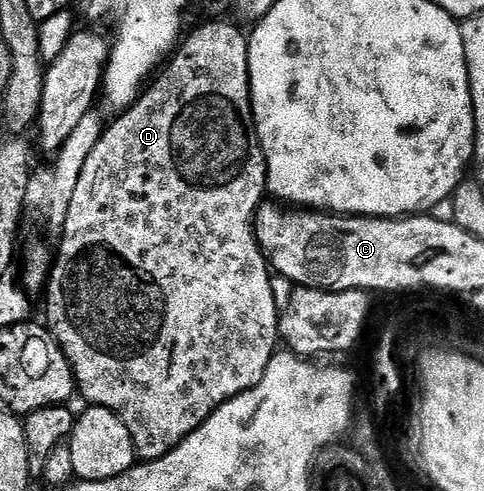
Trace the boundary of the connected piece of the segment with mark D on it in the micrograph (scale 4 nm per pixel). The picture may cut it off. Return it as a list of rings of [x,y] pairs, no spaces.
[[[217,20],[214,24],[205,24],[202,28],[195,29],[189,37],[187,36],[180,41],[175,55],[168,61],[168,64],[170,63],[169,69],[161,77],[158,75],[148,85],[150,88],[146,87],[141,95],[138,96],[136,102],[116,117],[117,121],[110,128],[108,125],[102,131],[99,142],[95,142],[94,148],[87,154],[87,160],[83,163],[82,172],[79,174],[75,192],[71,197],[66,224],[59,232],[61,249],[58,250],[57,256],[55,252],[55,259],[51,264],[51,275],[47,281],[47,293],[49,292],[49,297],[45,300],[46,318],[44,317],[44,319],[47,321],[49,331],[53,334],[54,341],[65,351],[65,357],[69,359],[69,364],[73,368],[75,388],[79,396],[82,396],[85,400],[89,400],[85,402],[88,402],[90,405],[98,408],[109,408],[116,416],[120,416],[123,426],[127,426],[127,430],[133,439],[134,453],[145,462],[163,458],[168,452],[178,448],[216,408],[223,406],[228,400],[235,399],[239,394],[246,392],[248,388],[254,388],[263,378],[263,374],[267,370],[267,362],[271,362],[273,353],[278,351],[279,348],[279,302],[273,293],[274,277],[271,275],[271,265],[266,260],[265,253],[257,245],[257,233],[253,230],[253,218],[257,210],[257,205],[262,203],[267,196],[267,181],[265,179],[265,155],[261,149],[261,143],[257,140],[257,132],[253,129],[253,107],[249,101],[249,37],[244,31],[241,33],[235,25],[228,24],[225,20]]]

